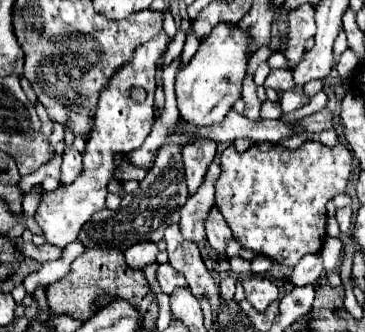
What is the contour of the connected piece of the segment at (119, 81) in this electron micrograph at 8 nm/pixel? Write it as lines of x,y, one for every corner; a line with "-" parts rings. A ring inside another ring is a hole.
158,33
154,39
150,39
148,43
140,45
134,53
134,61
128,63
126,67
122,67
112,79
110,85
100,93
100,101
98,101
98,111
94,117
94,127
90,133
90,139
86,141
86,153
84,153
84,173
72,183
72,185
64,185
52,193
44,193
40,201
34,219
40,225
40,229
44,231
44,237
48,243
56,245
56,247
66,247
72,241
76,241
78,231
82,229
82,225
86,221
90,221
90,217
104,209
104,201
106,201
106,185
112,179
114,173
114,155
116,153
130,153
132,149
138,149
144,139
150,135
152,131
152,123
154,123
154,89
156,89
156,81
154,81
154,73
156,73
156,59
160,57
160,53
166,47
166,33
-
132,85
142,85
144,91
148,93
144,103
134,103
130,99
130,87

